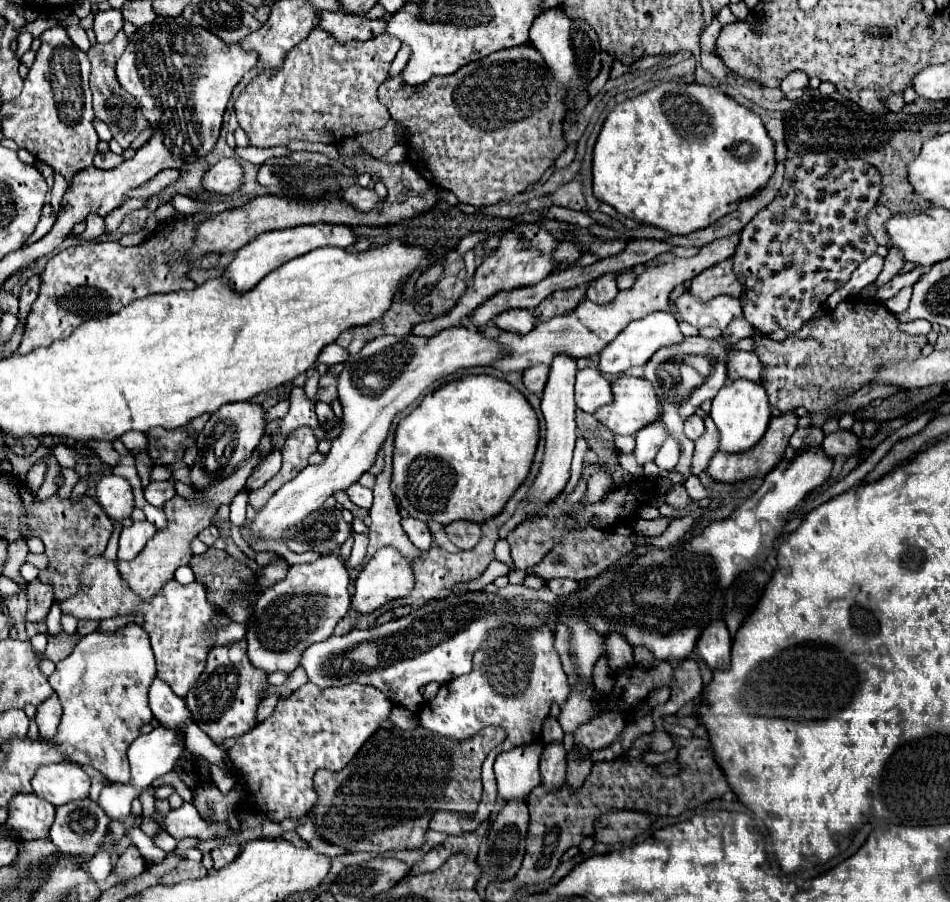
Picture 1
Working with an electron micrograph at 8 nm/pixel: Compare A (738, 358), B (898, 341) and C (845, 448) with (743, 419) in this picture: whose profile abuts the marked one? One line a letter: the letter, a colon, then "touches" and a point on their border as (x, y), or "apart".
A: touches (744, 378)
B: touches (766, 394)
C: apart

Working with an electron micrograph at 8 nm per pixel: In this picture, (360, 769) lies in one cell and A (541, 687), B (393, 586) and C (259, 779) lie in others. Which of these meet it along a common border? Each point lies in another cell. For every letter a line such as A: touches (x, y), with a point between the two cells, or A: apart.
A: touches (480, 768)
B: apart
C: touches (336, 771)

